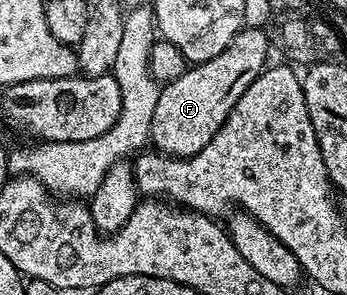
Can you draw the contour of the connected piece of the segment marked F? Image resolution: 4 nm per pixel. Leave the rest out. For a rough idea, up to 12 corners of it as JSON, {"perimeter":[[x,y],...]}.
{"perimeter":[[263,28],[167,82],[151,144],[193,157],[269,64]]}

